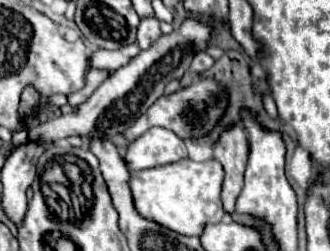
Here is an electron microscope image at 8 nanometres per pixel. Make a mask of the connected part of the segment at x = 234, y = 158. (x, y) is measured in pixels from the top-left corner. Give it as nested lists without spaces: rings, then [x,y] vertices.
[[[230,124],[214,144],[214,158],[222,164],[226,176],[222,184],[222,204],[228,214],[234,212],[234,202],[244,186],[244,168],[248,160],[246,132],[238,124]]]

